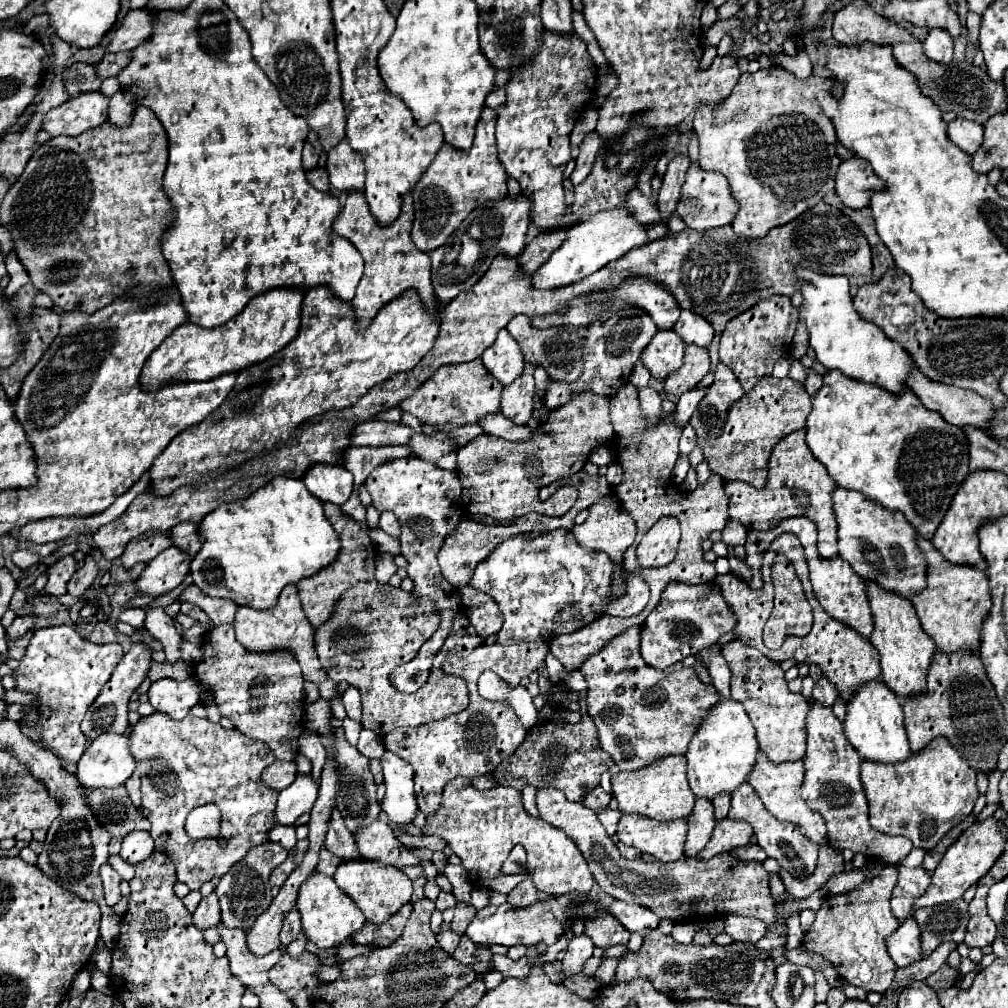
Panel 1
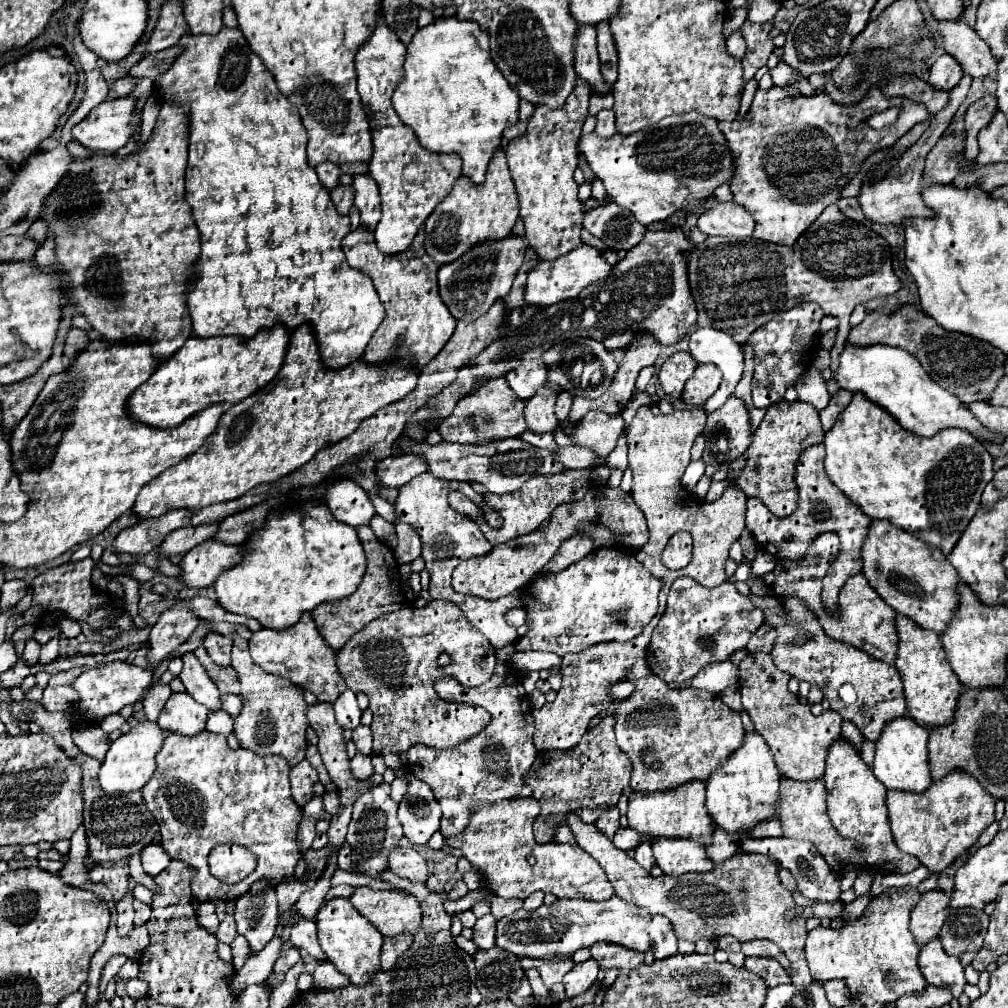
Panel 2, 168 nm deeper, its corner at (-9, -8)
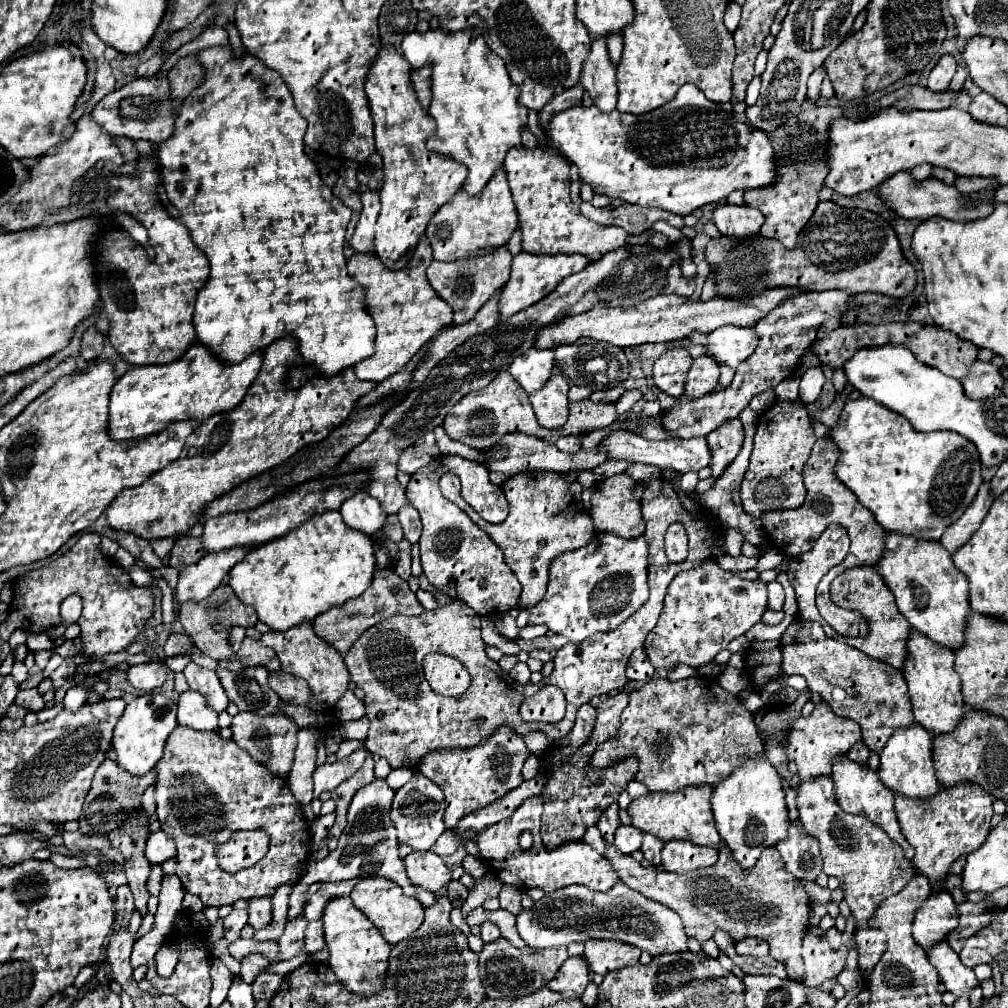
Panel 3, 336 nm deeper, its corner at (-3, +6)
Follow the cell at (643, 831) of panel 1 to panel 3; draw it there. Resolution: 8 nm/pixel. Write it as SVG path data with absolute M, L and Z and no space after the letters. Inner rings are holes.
M686 840L666 842L662 848L662 864L668 872L690 872L712 866L718 860L718 850L694 846Z

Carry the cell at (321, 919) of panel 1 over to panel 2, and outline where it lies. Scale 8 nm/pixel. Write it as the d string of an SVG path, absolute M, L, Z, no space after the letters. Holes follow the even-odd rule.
M330 898L316 914L318 926L318 942L326 952L328 960L346 976L350 976L352 984L366 984L374 972L380 970L380 948L382 934L346 900L346 898Z

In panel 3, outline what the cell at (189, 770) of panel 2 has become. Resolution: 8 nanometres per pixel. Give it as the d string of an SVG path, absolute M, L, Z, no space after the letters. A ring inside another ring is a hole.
M178 726L164 748L164 758L154 768L158 772L156 780L156 804L160 828L174 838L178 846L178 868L176 876L182 880L186 892L200 896L206 906L224 906L234 904L240 898L260 898L272 896L282 884L296 884L306 872L310 860L310 828L304 822L304 810L298 806L298 800L288 790L288 784L276 778L266 766L256 764L234 740L224 742L218 732L198 732L186 726ZM240 830L266 830L270 836L268 854L252 868L240 870L235 874L220 868L216 860L216 846L228 842L234 832Z

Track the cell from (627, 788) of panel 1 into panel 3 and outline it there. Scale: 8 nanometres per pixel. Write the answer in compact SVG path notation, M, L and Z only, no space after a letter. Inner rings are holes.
M710 786L684 788L678 792L670 792L670 794L668 792L652 792L648 796L634 800L628 808L628 814L632 816L632 824L636 828L658 836L662 842L688 840L698 846L720 848L720 834L716 830L712 808L710 808L710 792L712 792Z

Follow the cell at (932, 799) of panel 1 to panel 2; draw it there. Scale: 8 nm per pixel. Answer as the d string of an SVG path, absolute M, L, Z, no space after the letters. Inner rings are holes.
M952 770L952 774L940 782L932 782L924 794L888 790L886 806L896 846L906 854L914 854L932 872L946 870L948 864L966 852L980 832L994 822L994 798L976 778L960 774L960 770Z

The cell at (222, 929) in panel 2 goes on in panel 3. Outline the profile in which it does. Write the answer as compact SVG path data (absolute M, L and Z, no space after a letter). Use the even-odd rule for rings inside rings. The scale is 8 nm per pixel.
M247 909L232 911L228 918L224 918L224 938L228 942L236 942L240 938L240 930L248 923Z

